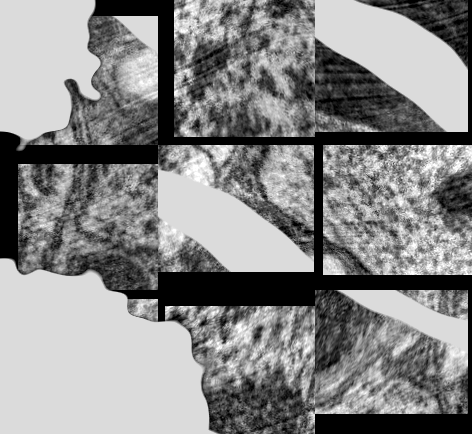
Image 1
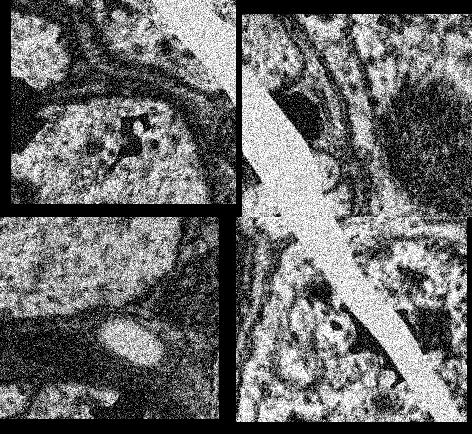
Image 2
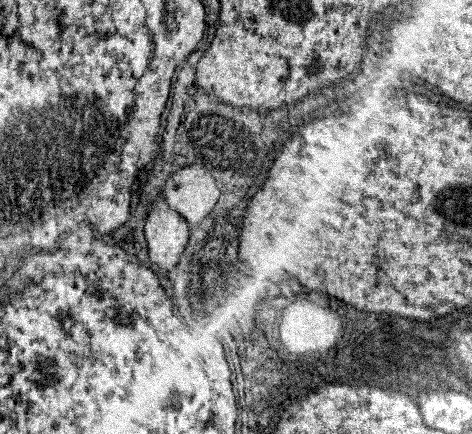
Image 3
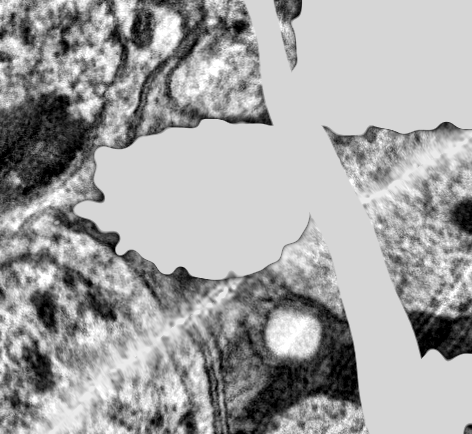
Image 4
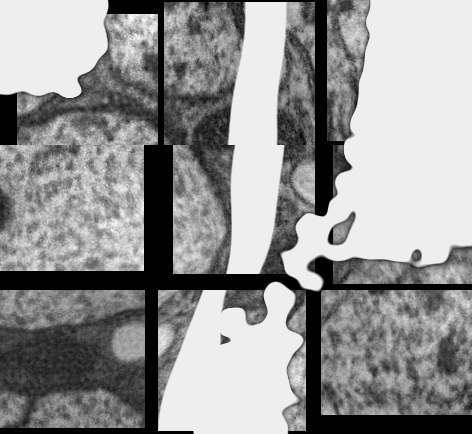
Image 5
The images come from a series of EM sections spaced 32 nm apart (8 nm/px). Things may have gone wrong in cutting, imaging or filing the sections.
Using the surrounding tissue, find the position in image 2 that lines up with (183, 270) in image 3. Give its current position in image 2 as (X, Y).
(251, 254)

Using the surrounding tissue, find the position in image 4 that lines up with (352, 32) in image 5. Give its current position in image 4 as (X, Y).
(108, 61)

